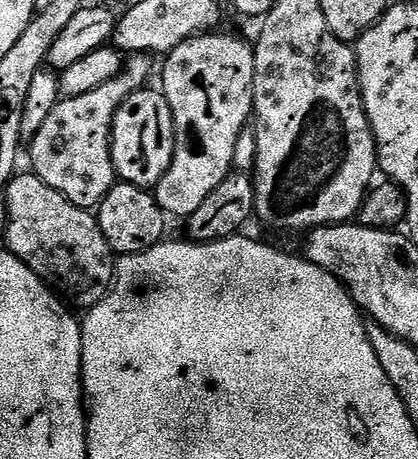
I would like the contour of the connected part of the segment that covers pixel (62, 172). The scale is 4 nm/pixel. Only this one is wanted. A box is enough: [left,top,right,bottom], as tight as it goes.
[30,54,153,208]

